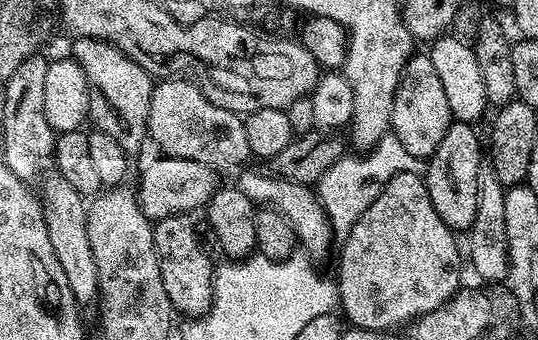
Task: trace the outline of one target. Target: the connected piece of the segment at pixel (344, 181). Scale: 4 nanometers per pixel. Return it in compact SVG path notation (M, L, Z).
M387 132L383 138L377 139L367 150L370 150L367 154L358 155L350 152L336 160L336 164L332 164L332 168L328 168L328 172L324 172L324 176L320 176L316 184L316 193L326 210L330 227L342 240L348 236L348 232L354 227L356 220L360 220L360 216L369 208L372 200L380 196L384 184L388 184L392 176L400 172L421 175L426 173L427 163L412 156L412 152L407 152L404 144L400 144L400 140L392 132Z

